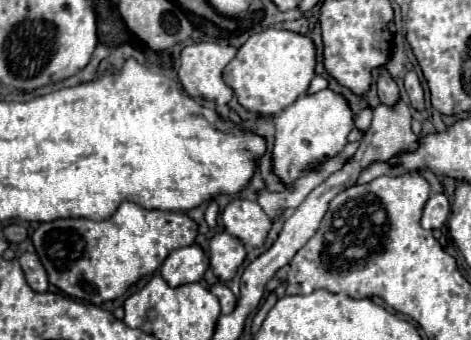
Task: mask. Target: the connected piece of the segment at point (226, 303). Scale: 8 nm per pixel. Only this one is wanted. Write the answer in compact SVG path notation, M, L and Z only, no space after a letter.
M219 282L219 284L215 284L215 286L211 288L211 292L219 298L223 314L233 312L233 308L235 308L235 304L237 304L237 298L235 298L235 294L233 294L225 284L221 284L221 282Z

